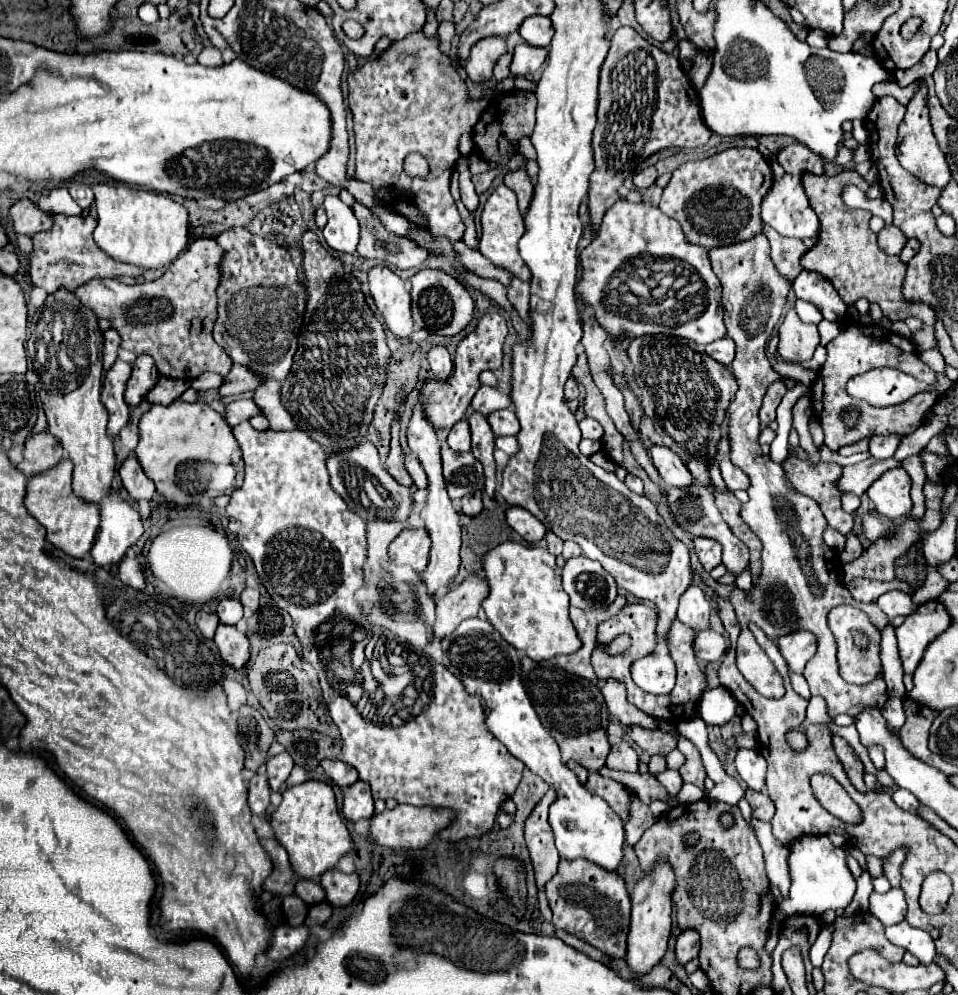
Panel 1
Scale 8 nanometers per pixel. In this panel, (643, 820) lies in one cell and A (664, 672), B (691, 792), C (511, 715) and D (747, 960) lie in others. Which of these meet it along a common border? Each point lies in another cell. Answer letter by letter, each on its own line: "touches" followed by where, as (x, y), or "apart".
A: apart
B: apart
C: touches (624, 832)
D: apart

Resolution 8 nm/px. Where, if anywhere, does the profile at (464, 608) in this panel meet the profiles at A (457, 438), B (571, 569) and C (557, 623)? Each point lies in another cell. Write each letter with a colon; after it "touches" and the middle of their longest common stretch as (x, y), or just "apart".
A: apart
B: apart
C: touches (488, 587)

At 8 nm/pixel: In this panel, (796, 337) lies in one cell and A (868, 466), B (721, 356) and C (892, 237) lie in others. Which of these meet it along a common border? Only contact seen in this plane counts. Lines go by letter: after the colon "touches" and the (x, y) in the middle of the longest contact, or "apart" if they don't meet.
A: apart
B: apart
C: apart

